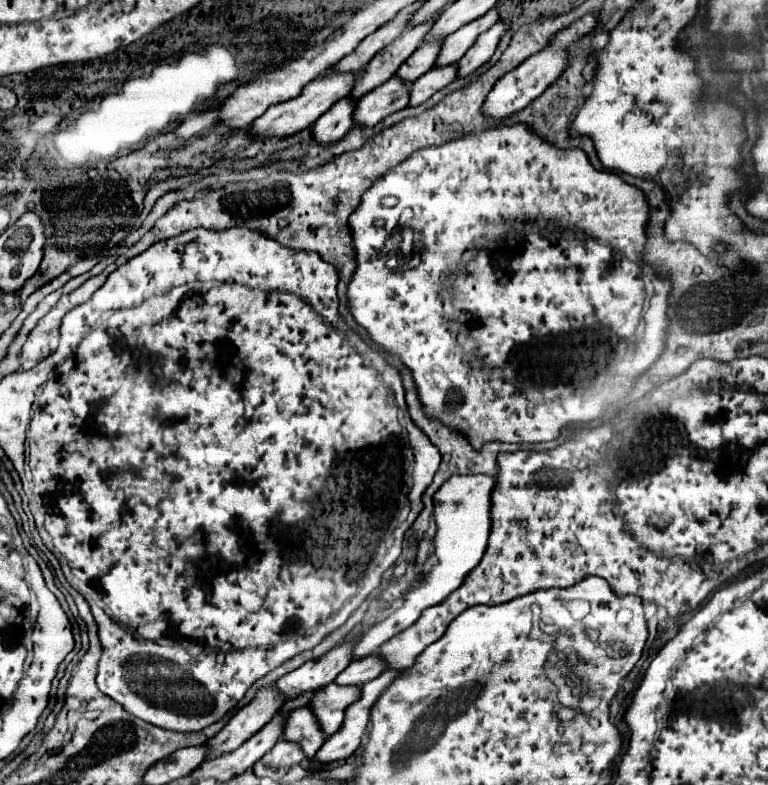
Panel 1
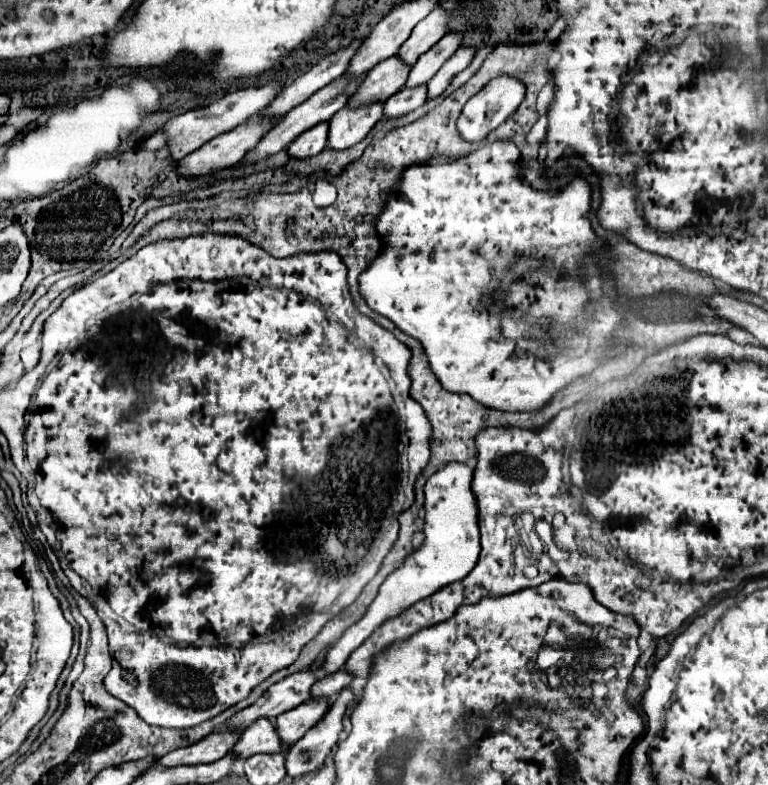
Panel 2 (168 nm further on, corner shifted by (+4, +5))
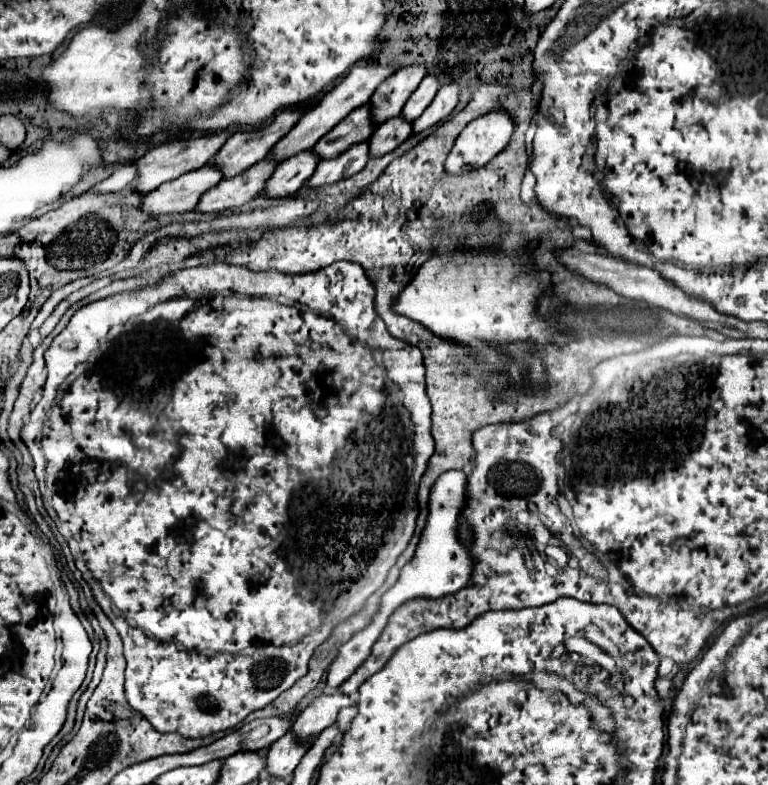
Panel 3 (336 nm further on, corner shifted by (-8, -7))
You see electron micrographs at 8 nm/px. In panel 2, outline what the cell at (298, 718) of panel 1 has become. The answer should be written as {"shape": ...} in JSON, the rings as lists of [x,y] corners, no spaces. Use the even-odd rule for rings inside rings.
{"shape":[[[260,718],[254,722],[254,726],[248,726],[238,742],[232,748],[232,754],[238,760],[246,760],[254,754],[276,754],[288,748],[282,748],[282,744],[278,742],[278,734],[274,730],[274,720],[268,718]]]}

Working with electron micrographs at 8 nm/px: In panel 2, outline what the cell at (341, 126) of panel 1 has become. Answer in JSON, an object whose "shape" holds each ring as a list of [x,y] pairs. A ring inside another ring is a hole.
{"shape":[[[320,122],[314,128],[302,132],[288,148],[286,154],[290,160],[304,160],[310,156],[316,156],[324,150],[328,136],[328,122]]]}

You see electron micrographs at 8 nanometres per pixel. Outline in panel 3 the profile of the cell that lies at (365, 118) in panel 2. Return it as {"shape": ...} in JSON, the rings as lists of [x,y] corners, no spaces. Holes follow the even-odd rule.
{"shape":[[[368,140],[358,142],[350,146],[346,152],[332,160],[322,160],[314,172],[314,176],[308,180],[308,186],[324,186],[324,184],[334,184],[342,178],[348,178],[350,174],[360,172],[370,158],[370,148]]]}

